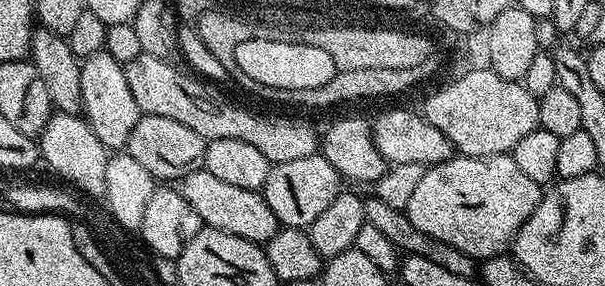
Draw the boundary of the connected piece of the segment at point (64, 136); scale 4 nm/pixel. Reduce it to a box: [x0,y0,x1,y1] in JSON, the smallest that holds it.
[39,113,111,196]

